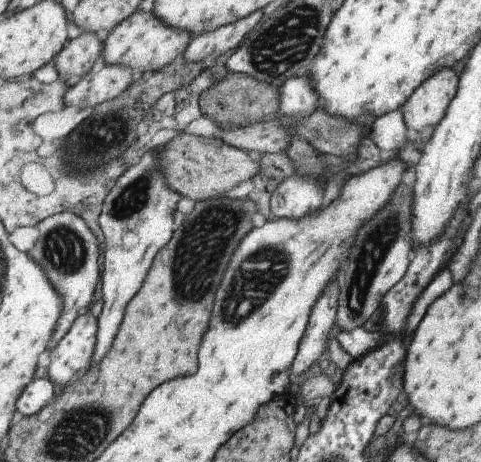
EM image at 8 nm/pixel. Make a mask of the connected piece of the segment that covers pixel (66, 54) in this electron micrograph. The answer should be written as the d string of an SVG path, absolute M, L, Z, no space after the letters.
M82 33L79 37L69 41L66 48L56 58L56 68L63 78L86 77L104 54L105 40L100 34Z

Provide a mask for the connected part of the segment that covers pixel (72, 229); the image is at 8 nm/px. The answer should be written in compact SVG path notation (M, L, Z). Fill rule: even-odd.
M73 212L54 215L38 224L40 239L29 254L42 266L56 291L65 299L65 310L57 325L50 350L60 345L73 330L74 324L82 316L86 306L94 304L94 296L100 284L102 264L100 264L100 244L96 246L90 238L96 238L94 230L86 224L86 220Z

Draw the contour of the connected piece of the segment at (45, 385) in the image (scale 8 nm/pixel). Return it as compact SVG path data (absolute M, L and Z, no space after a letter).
M38 378L34 380L19 402L19 411L24 416L39 414L58 396L60 389L48 378Z

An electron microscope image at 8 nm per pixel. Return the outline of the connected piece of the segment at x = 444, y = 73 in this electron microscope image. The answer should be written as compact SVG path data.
M446 68L414 90L406 106L402 106L404 124L411 133L416 135L424 128L434 127L446 116L446 110L458 90L458 78L450 68Z

